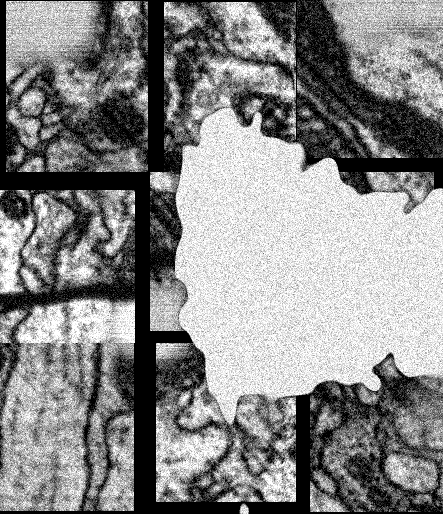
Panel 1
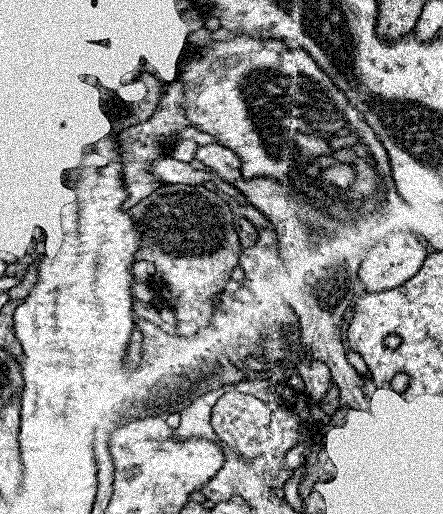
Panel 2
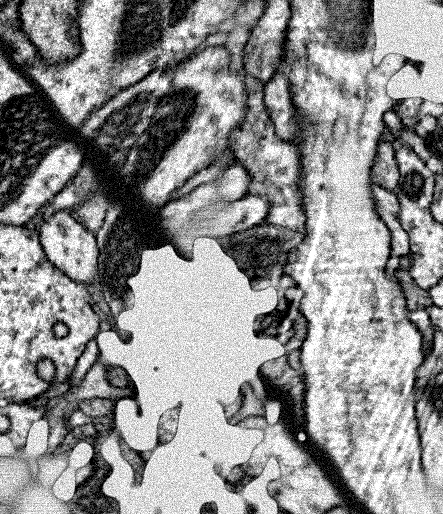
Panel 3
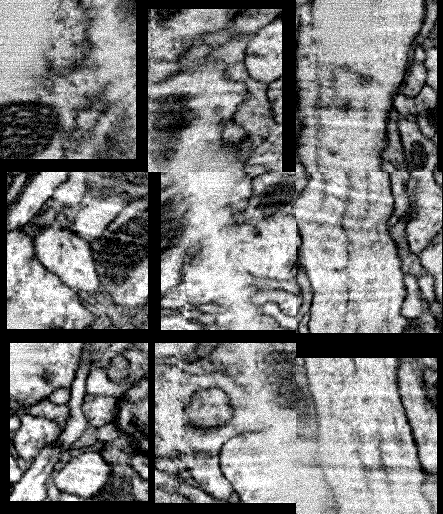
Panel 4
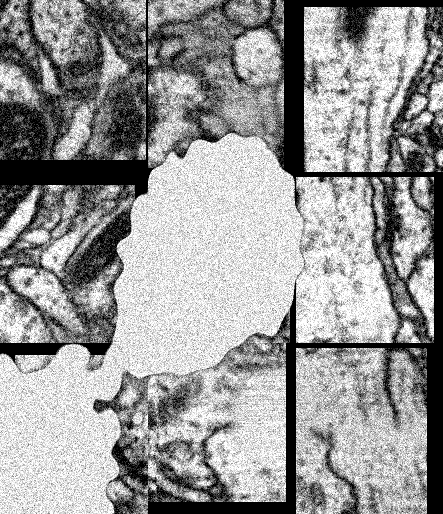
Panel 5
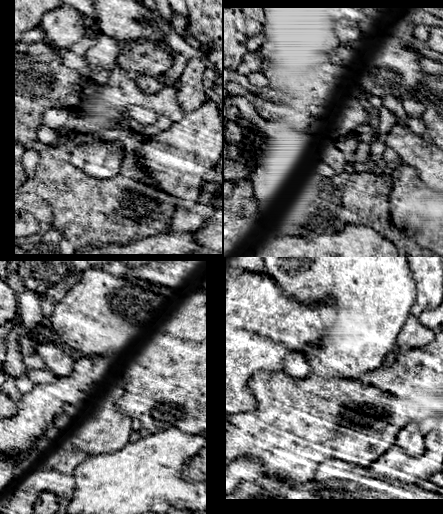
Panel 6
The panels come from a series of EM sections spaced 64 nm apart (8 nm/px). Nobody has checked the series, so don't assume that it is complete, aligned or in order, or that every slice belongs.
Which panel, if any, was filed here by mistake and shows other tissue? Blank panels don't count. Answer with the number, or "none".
6

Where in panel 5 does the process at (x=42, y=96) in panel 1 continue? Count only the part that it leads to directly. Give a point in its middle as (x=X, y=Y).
(x=418, y=104)

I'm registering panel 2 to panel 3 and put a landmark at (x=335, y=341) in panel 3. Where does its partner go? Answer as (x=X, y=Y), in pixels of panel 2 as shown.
(x=100, y=316)

